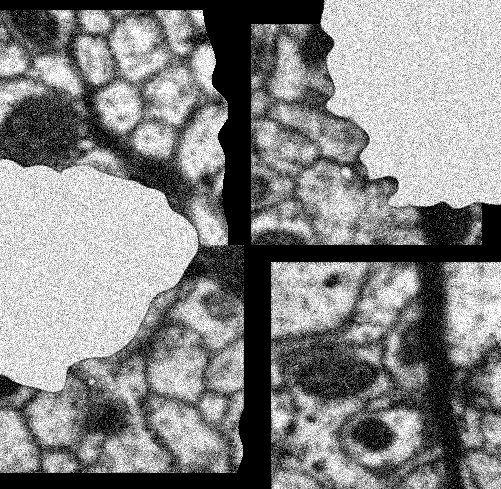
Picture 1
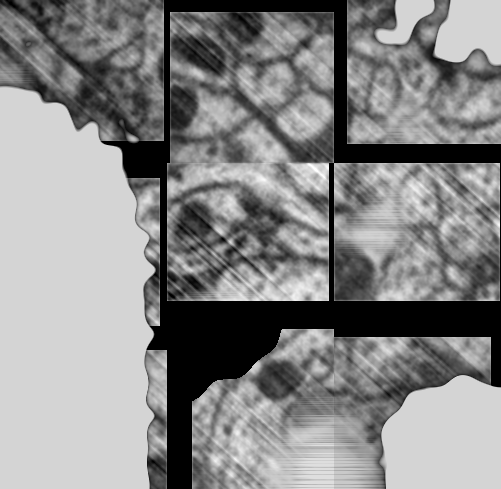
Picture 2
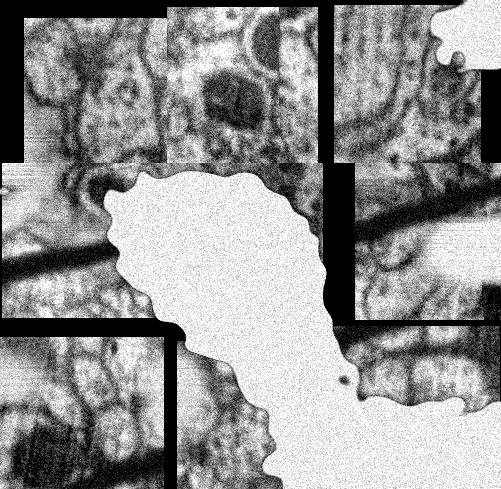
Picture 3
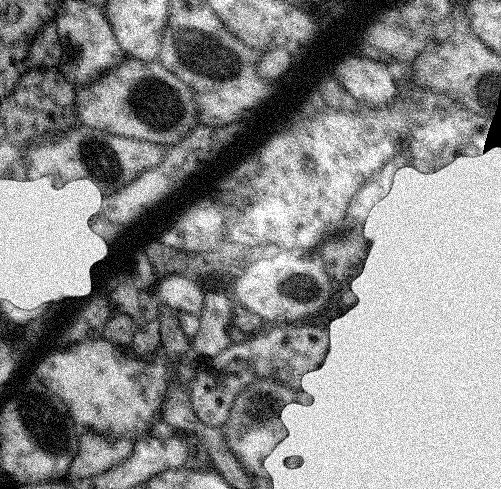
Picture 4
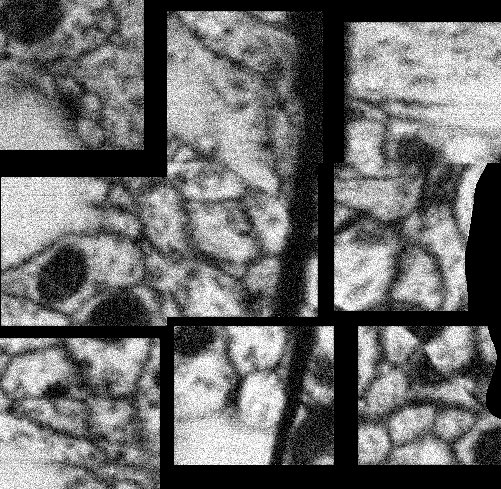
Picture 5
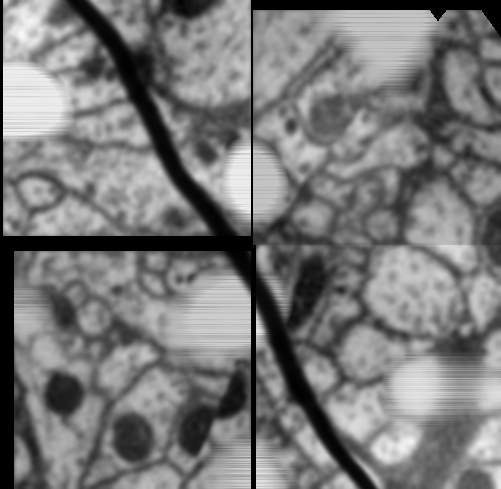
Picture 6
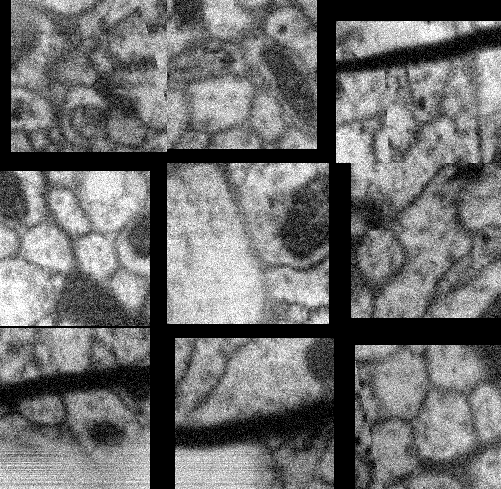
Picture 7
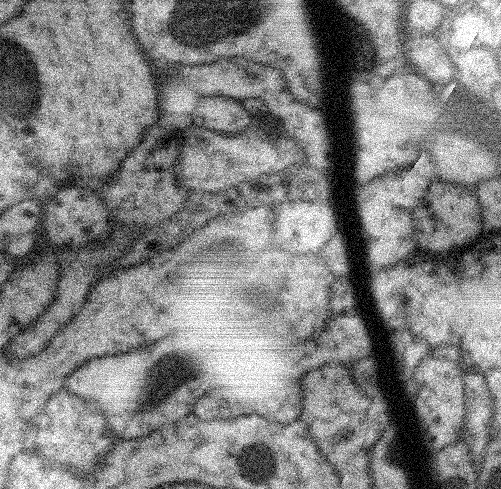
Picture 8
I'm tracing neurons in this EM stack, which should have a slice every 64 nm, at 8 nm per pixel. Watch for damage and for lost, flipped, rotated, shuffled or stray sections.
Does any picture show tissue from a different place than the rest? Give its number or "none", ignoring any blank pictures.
none

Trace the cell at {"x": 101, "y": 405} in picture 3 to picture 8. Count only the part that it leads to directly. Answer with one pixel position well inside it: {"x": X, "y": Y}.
{"x": 428, "y": 54}

